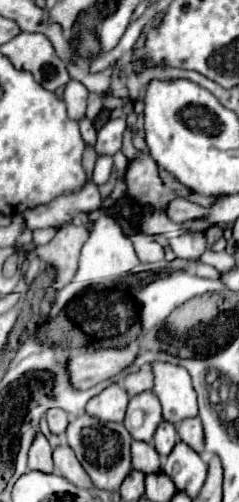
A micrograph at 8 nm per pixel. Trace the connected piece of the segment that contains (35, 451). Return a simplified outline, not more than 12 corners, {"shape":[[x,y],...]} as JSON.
{"shape":[[38,434],[28,452],[28,468],[54,472],[52,448]]}

